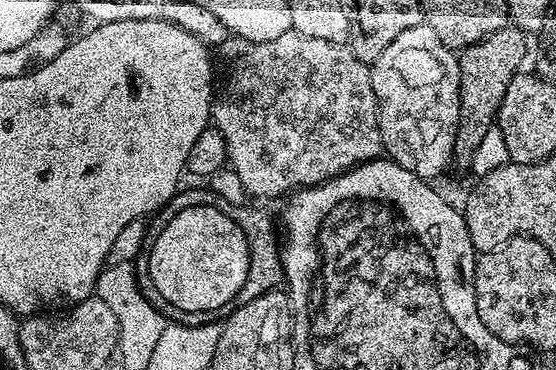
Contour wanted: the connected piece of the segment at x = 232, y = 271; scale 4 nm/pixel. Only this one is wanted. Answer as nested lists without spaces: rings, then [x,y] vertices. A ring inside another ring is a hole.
[[[195,206],[186,208],[186,212],[175,212],[172,219],[160,230],[156,243],[147,251],[148,278],[157,292],[174,307],[196,314],[204,312],[206,316],[211,310],[220,310],[224,305],[235,303],[236,294],[248,279],[248,241],[244,230],[235,217],[232,218],[220,206]]]

